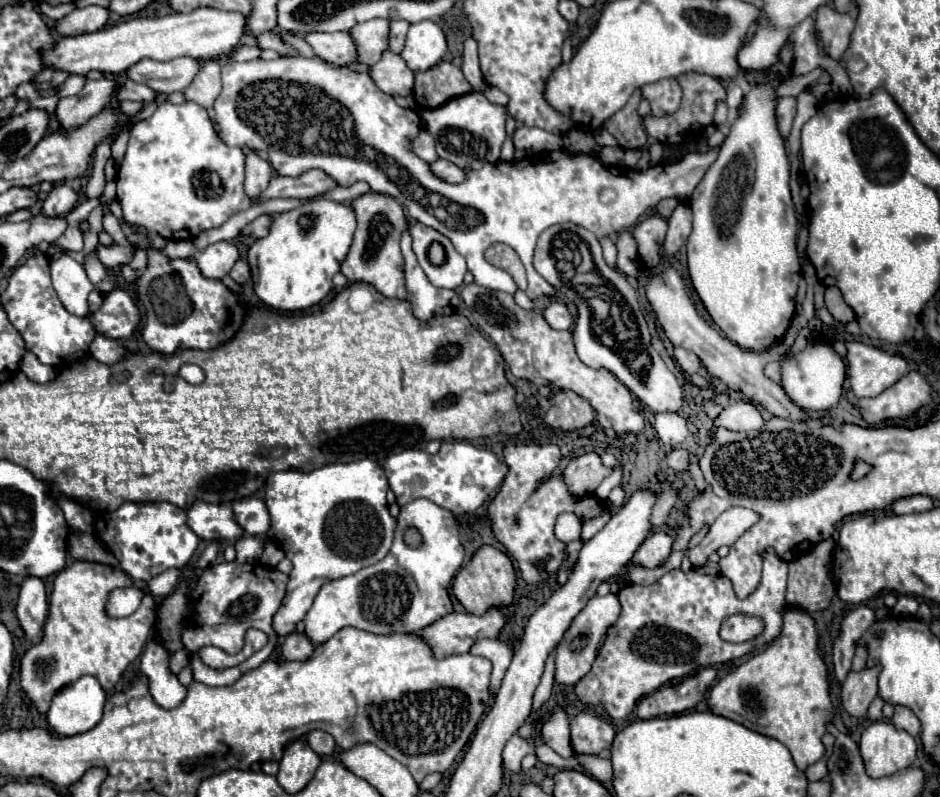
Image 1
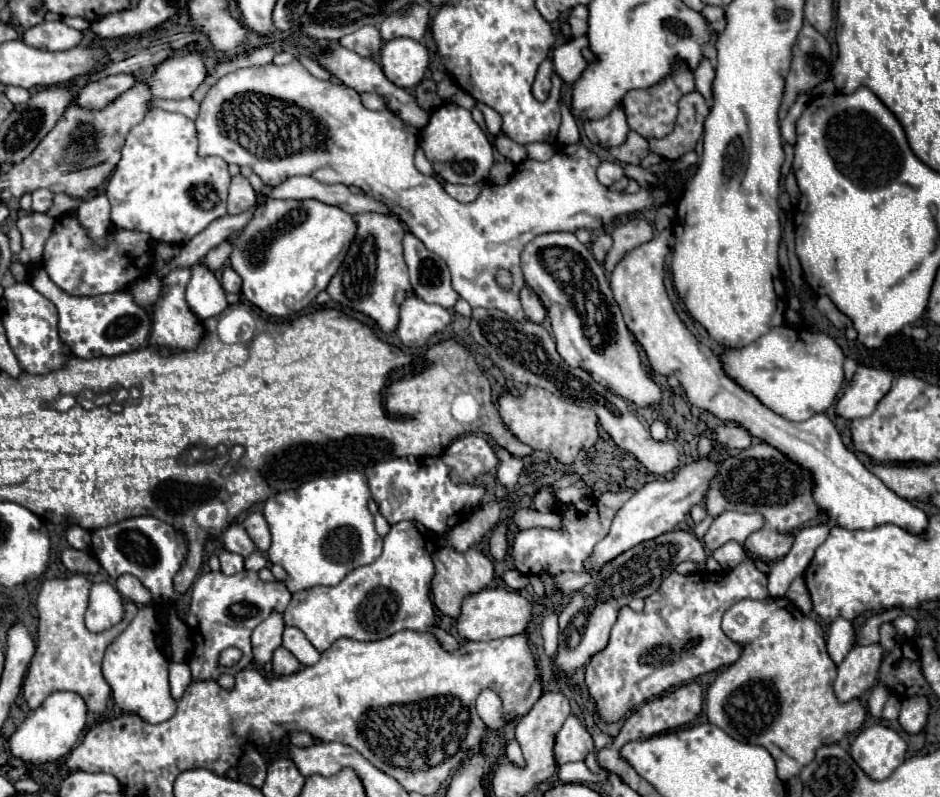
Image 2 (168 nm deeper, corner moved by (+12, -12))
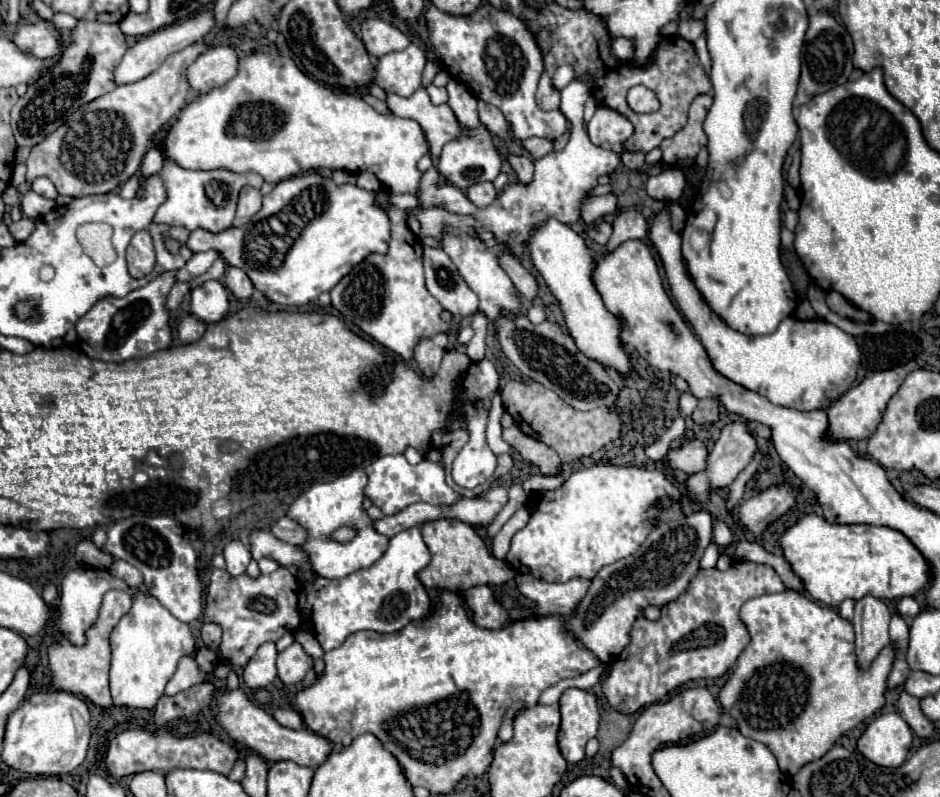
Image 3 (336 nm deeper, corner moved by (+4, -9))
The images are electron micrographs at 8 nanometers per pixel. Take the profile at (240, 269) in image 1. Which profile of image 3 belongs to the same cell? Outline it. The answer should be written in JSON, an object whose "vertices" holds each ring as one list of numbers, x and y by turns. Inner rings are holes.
{"vertices":[[230,266,230,268,226,270,226,280,224,280,224,284,228,286,228,290,230,290,238,300,246,300,246,298,250,298,252,292,254,292,252,280,248,278,248,274,246,274,244,270,240,270,240,268,234,268,234,266]]}

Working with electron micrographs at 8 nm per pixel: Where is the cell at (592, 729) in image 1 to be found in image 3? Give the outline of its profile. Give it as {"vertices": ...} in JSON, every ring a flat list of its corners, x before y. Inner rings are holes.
{"vertices":[[568,688,560,696,562,724,558,732,560,752,566,762,576,764,584,760,584,746,598,730,598,706,594,694,578,688]]}

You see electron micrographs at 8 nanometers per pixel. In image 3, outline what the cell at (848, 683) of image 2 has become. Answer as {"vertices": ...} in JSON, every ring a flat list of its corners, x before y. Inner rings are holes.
{"vertices":[[864,596,856,602,852,626,856,632,856,658,860,668,868,668,880,650,892,644,888,634,890,618,888,606,874,596]]}

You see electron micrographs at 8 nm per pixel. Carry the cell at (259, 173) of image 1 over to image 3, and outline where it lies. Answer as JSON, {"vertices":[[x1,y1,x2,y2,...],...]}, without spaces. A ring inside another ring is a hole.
{"vertices":[[244,186,244,188,240,190,234,226,246,224,256,212,260,212,260,206,262,206,262,194,260,194,260,190,250,188,250,186]]}

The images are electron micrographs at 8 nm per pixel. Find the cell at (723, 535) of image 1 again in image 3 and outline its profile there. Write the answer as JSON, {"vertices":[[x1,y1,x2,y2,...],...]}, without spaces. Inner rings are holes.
{"vertices":[[780,484,776,488,764,490,750,500,744,500,738,508,738,522,744,530,760,536,770,522,780,518,796,502,796,492,790,484]]}

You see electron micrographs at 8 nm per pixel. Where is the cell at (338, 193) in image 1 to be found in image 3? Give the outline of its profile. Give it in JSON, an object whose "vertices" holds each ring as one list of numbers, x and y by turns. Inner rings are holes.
{"vertices":[[362,172,362,174,358,176,356,184,358,184,360,188,364,188,364,190,370,190,370,192,376,192,376,190,382,188,382,184,378,182,378,178,376,178,374,174,370,174,370,172]]}

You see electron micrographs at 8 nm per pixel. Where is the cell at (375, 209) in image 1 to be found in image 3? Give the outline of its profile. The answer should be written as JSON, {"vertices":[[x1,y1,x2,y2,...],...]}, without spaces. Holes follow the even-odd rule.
{"vertices":[[392,194,394,206,388,212,392,238,388,242,388,252,368,254,358,266,354,266,332,290,332,306,344,314,350,322,362,328,376,342,386,346,388,350,400,354,404,360,412,356,412,350,420,338,434,336,438,332,448,332,448,324,442,322,442,306,440,302,426,290,424,286,424,270,422,270,422,246,404,222,406,208,414,208,418,204,412,196,396,196]]}

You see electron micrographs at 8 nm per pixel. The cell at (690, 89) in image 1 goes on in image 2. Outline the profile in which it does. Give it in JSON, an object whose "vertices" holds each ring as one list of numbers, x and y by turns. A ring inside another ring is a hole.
{"vertices":[[694,91,680,99,680,113,674,131,664,139,650,139,650,151,664,159,678,159,688,151,694,151,704,131,704,119,710,109,704,97]]}

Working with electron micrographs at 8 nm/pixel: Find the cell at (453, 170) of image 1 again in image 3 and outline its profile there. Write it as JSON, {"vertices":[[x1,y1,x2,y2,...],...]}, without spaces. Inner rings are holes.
{"vertices":[[480,182,476,186,470,186,466,190,466,196,476,204,476,206,488,206,496,198,496,188,492,182]]}

